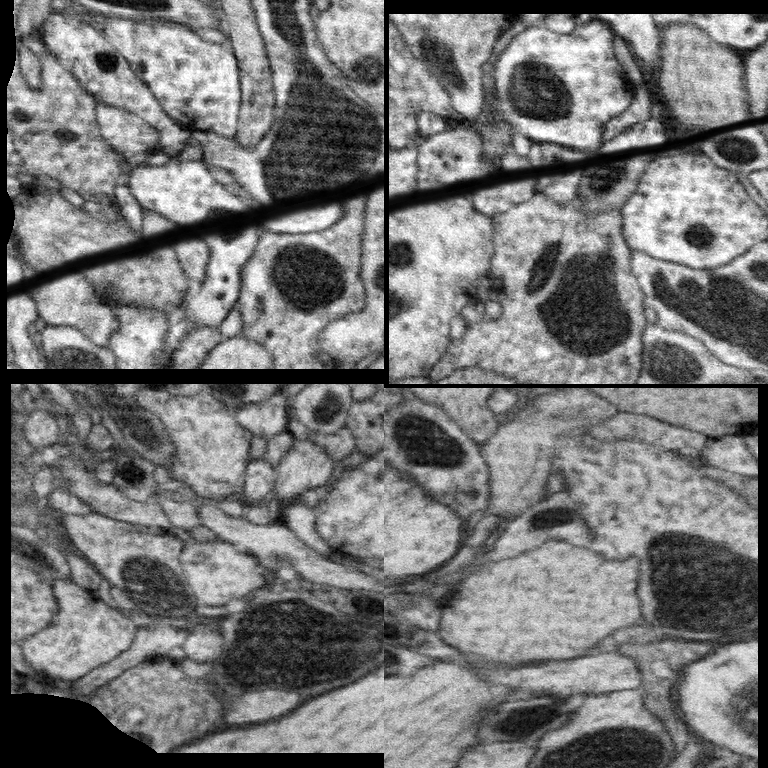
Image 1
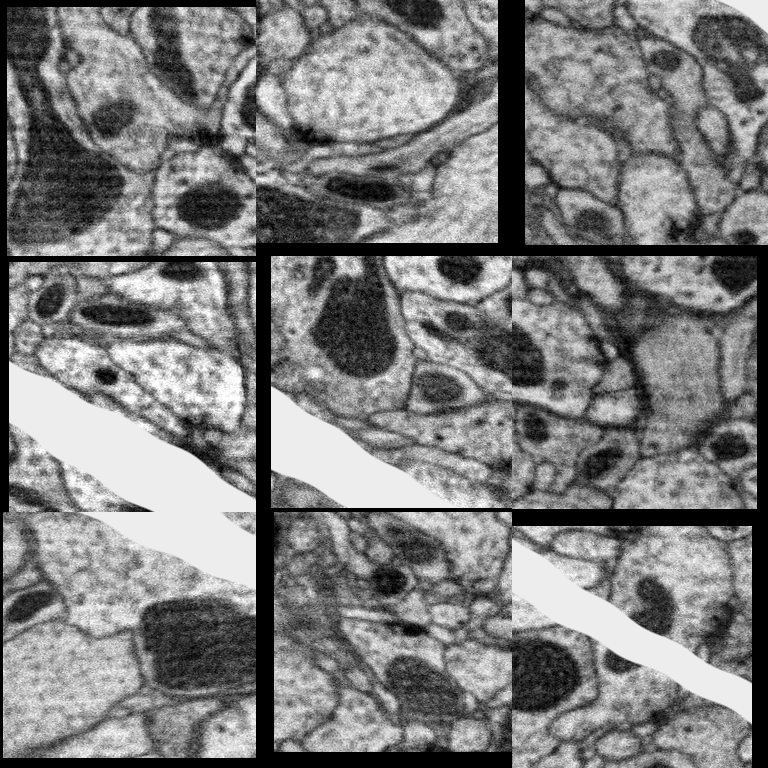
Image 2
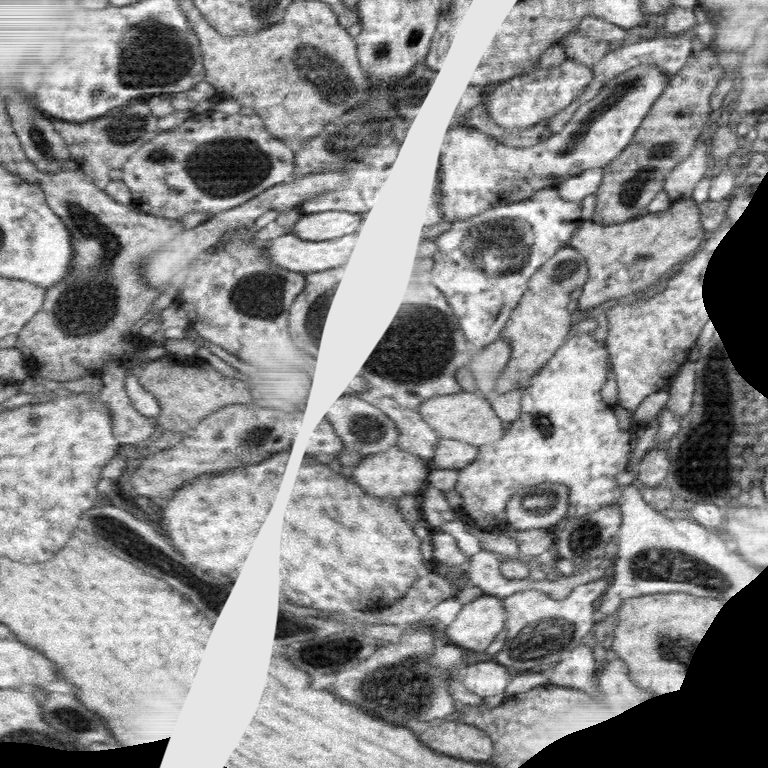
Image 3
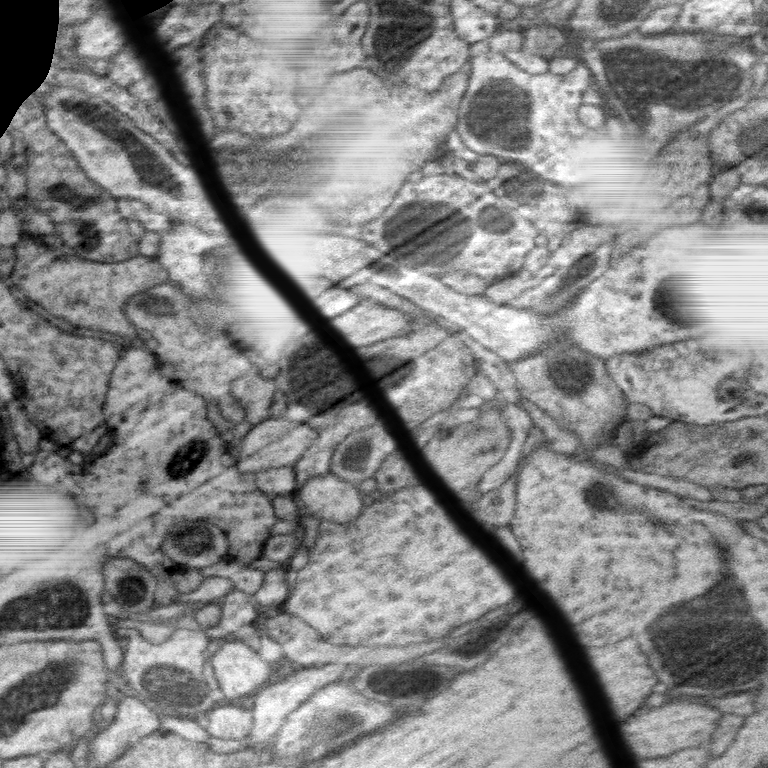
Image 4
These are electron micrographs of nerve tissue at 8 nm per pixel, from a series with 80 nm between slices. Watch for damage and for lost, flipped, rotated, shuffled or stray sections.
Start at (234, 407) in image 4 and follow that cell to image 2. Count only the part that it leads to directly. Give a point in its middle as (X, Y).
(681, 76)

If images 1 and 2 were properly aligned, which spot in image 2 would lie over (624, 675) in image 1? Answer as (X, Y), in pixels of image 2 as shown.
(122, 743)

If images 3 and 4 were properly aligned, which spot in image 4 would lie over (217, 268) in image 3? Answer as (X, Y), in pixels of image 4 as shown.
(433, 337)

